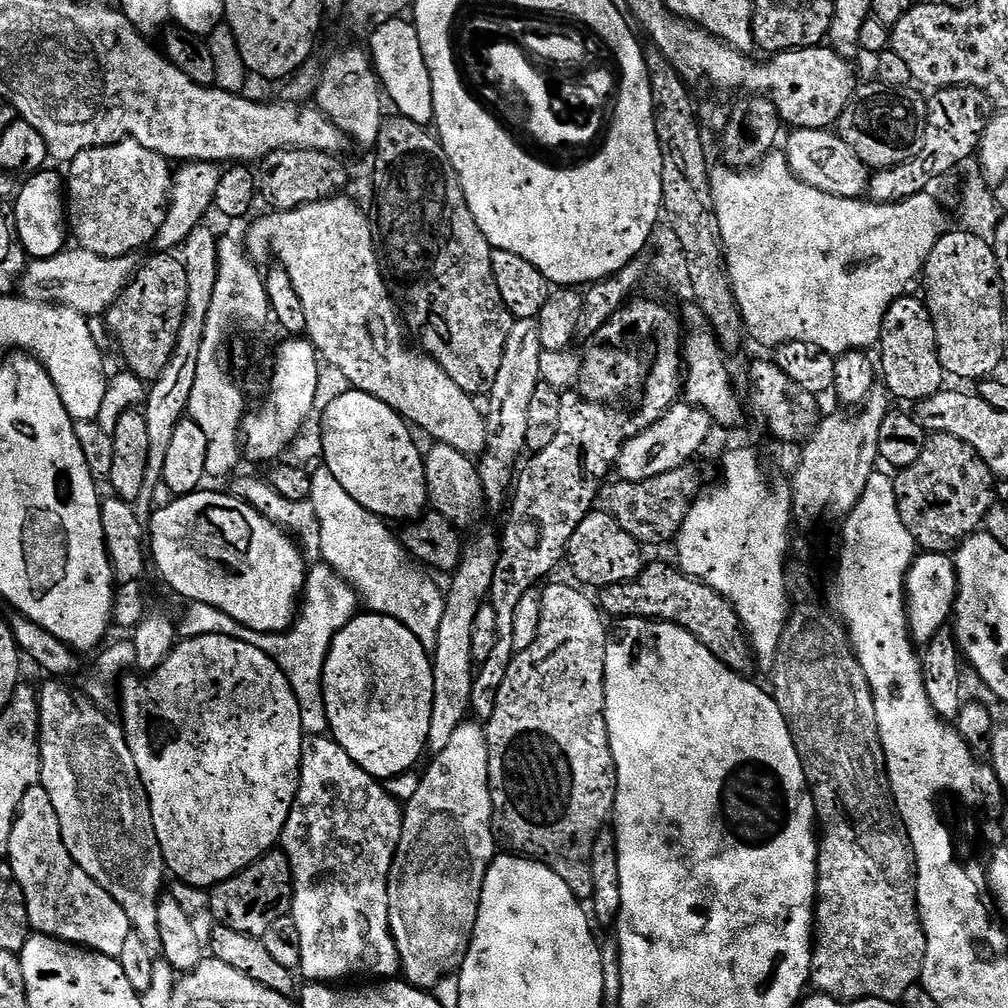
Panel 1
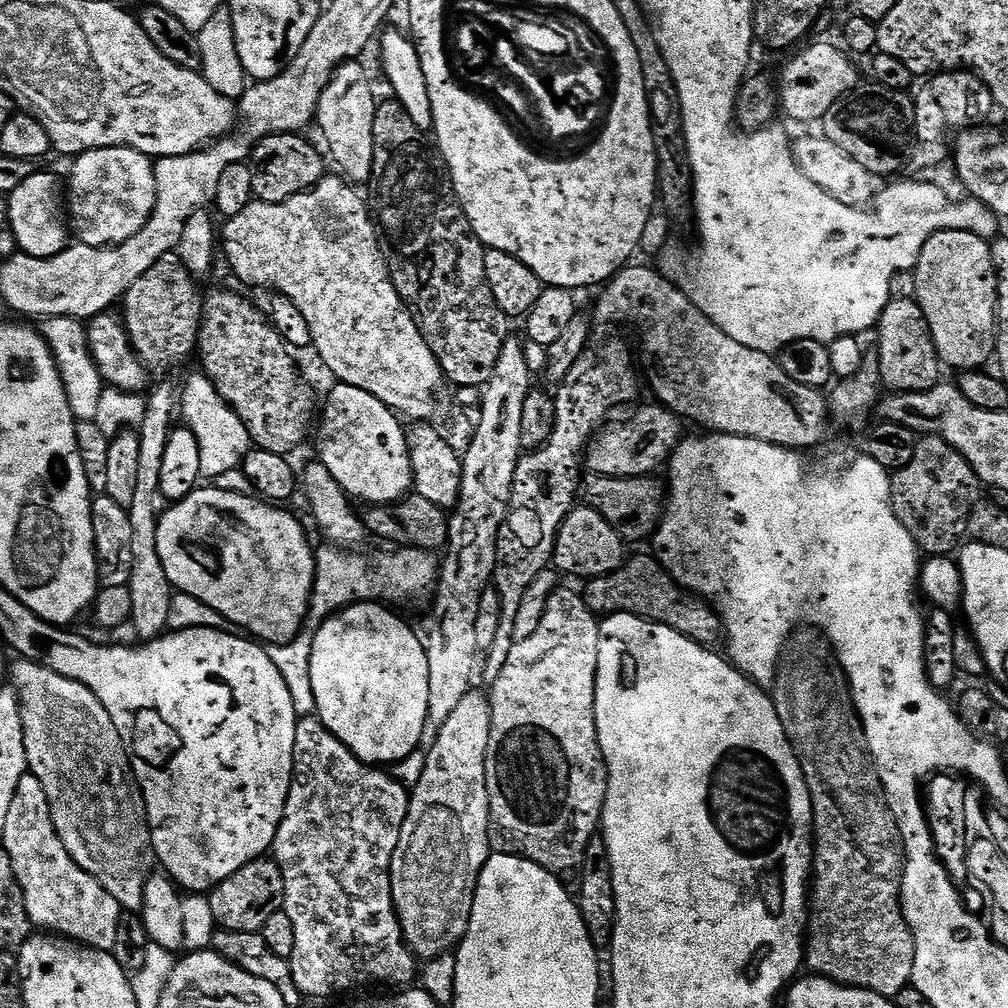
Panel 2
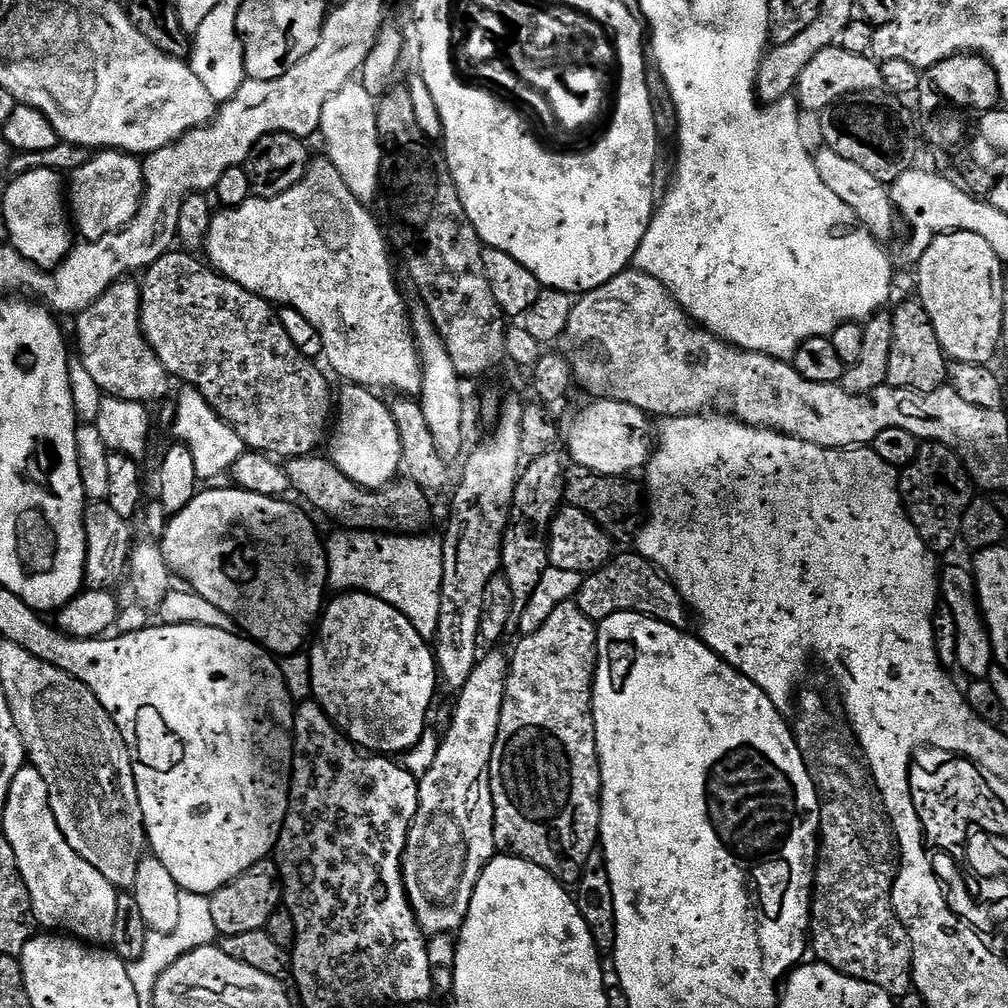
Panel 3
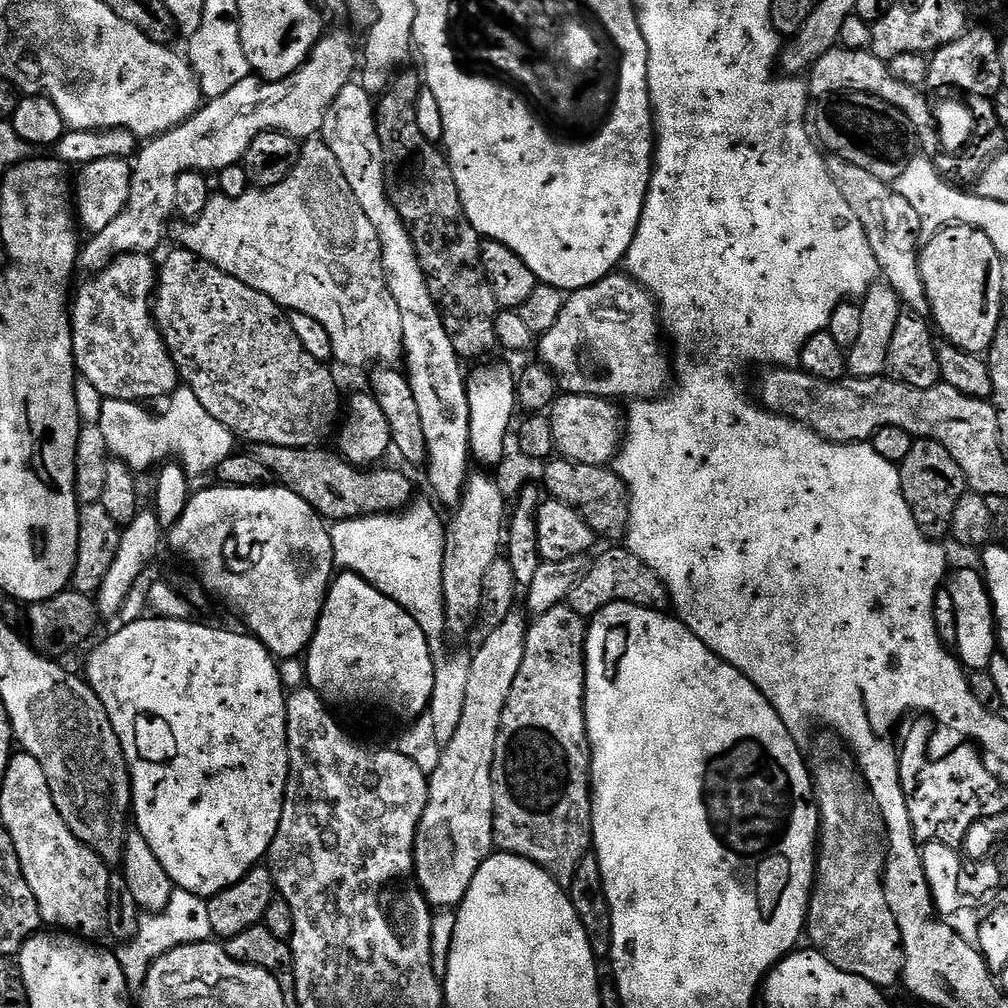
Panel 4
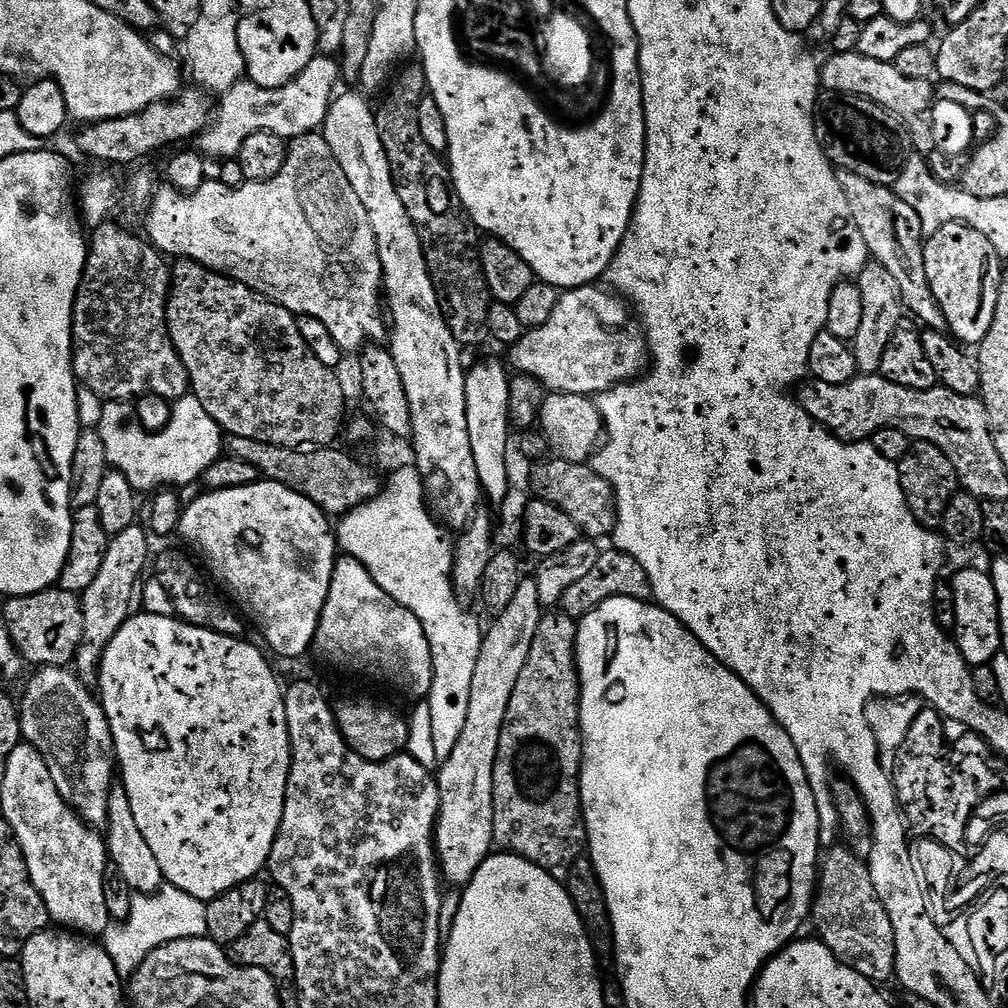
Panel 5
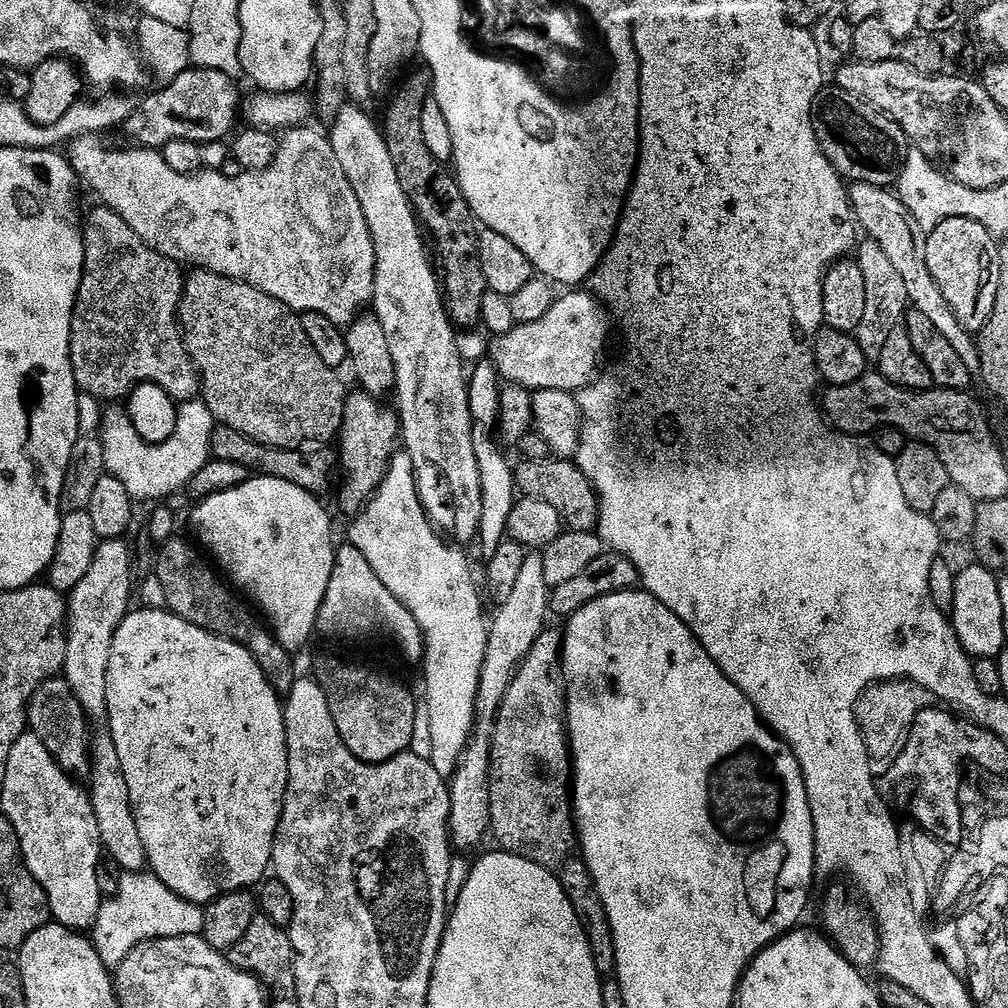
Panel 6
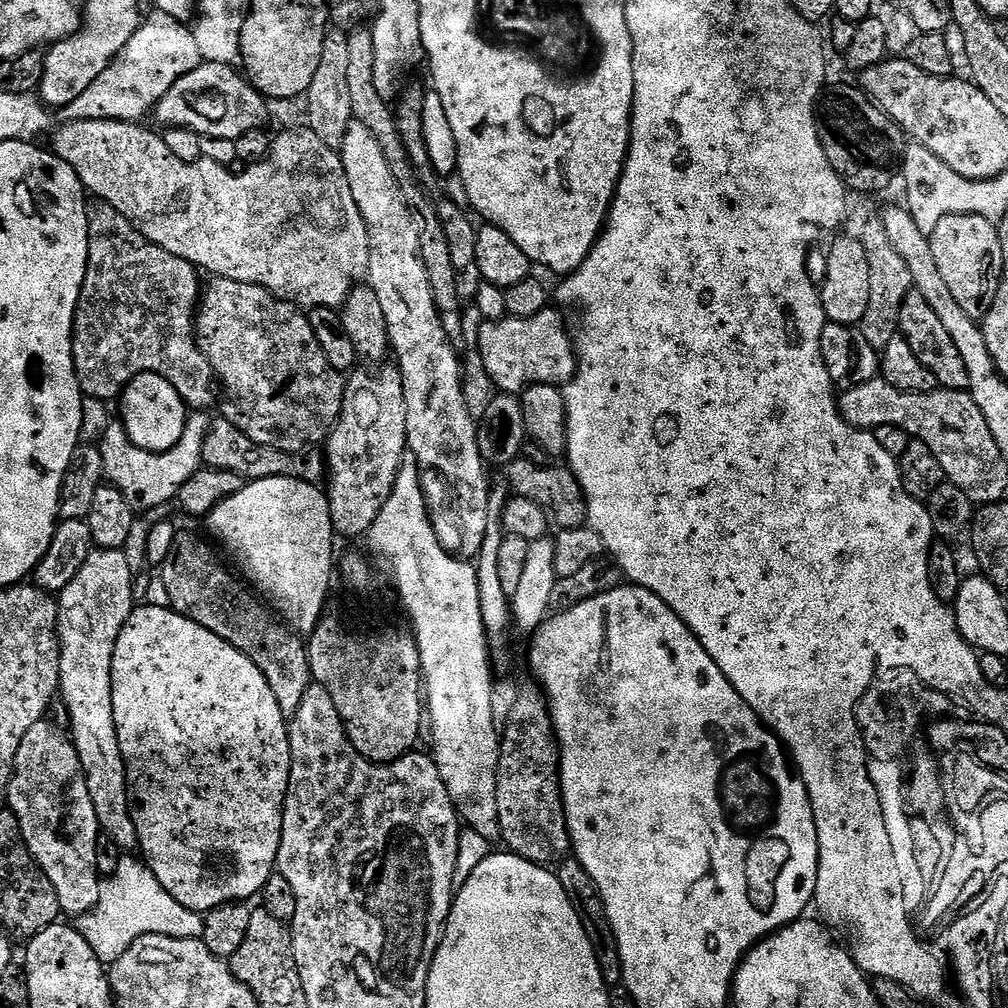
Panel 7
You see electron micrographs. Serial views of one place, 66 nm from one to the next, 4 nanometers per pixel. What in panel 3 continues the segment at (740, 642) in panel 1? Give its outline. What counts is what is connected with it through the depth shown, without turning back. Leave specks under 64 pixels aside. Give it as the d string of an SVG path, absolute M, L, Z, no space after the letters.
M635 550L624 552L621 556L613 555L608 563L595 572L587 573L582 586L576 592L574 603L582 610L582 614L586 614L586 618L593 622L610 618L610 614L637 612L675 628L689 627L690 609L680 596L680 591L655 564L651 564Z

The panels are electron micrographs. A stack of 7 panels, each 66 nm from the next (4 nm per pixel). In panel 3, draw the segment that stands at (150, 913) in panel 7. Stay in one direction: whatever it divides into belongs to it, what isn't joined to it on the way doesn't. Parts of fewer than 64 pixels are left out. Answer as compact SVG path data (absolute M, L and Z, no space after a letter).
M181 891L178 898L178 926L174 926L172 932L149 932L146 938L146 948L137 960L128 964L130 982L138 994L141 1005L148 1006L152 1003L152 991L156 989L158 978L178 958L190 954L199 948L207 948L215 945L218 940L218 933L214 926L214 918L210 914L210 899L202 894Z

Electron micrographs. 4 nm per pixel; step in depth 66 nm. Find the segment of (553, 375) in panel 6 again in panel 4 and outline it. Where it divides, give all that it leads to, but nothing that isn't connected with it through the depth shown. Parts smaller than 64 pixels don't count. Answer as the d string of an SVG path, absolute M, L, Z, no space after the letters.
M613 274L596 284L579 288L565 299L558 322L539 337L539 359L554 373L559 387L573 396L621 396L624 402L650 400L659 397L674 376L669 353L667 356L660 345L660 336L662 340L662 325L652 295L631 276Z

